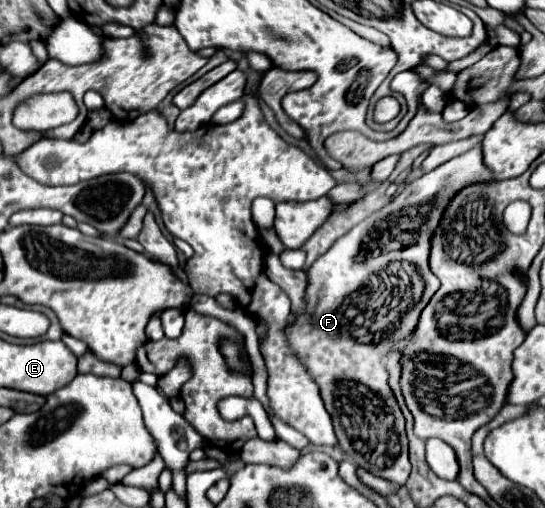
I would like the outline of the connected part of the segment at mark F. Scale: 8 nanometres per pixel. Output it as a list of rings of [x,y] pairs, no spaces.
[[[475,147],[425,173],[423,177],[411,181],[401,195],[397,195],[381,211],[369,215],[365,221],[355,225],[347,235],[337,239],[335,245],[307,269],[309,287],[305,289],[305,301],[311,301],[307,301],[303,315],[297,315],[285,327],[289,347],[295,351],[297,359],[305,365],[307,373],[321,389],[321,399],[325,403],[327,413],[333,419],[339,447],[345,453],[349,453],[355,465],[367,469],[377,477],[395,481],[397,485],[405,485],[411,471],[411,463],[407,457],[405,419],[387,385],[383,353],[393,349],[393,343],[397,339],[405,339],[415,329],[419,313],[425,309],[429,299],[439,289],[439,279],[431,273],[427,257],[429,239],[449,199],[469,183],[491,179],[493,175],[483,167],[481,149]]]

